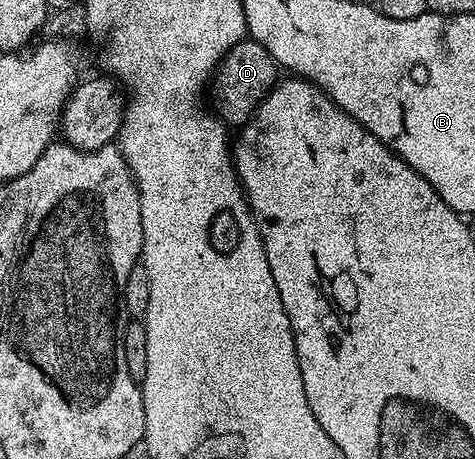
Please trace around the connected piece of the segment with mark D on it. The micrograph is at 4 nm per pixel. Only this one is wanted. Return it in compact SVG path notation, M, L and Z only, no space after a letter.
M243 38L240 43L229 48L215 69L213 91L215 87L216 108L214 107L214 110L218 118L232 128L233 126L235 129L242 128L250 121L255 110L263 104L264 97L275 88L275 84L280 82L280 79L281 68L269 53L269 49L265 49L265 45L261 45L256 39Z

